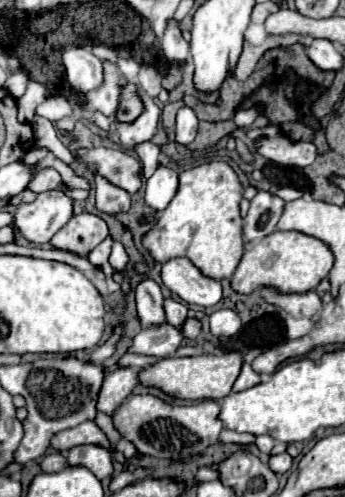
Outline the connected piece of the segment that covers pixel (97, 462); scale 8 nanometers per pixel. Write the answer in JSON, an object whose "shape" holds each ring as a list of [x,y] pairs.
{"shape":[[[74,446],[68,452],[70,466],[84,466],[88,468],[98,480],[104,480],[112,474],[112,456],[108,450],[100,446]]]}

